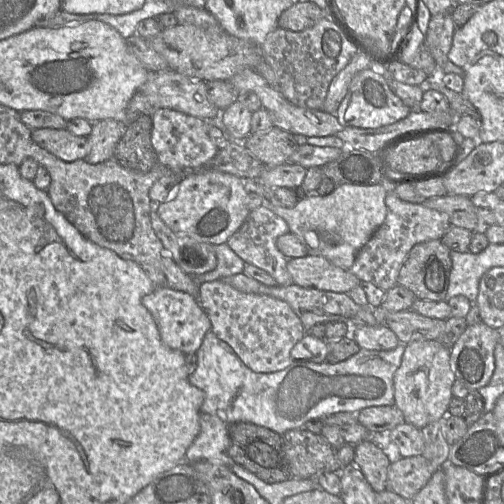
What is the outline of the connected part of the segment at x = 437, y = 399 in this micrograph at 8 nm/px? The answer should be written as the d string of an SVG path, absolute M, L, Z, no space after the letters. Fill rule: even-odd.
M438 340L413 341L405 346L401 364L394 373L394 405L402 412L404 423L418 429L448 415L452 385L456 377L451 369L450 349Z

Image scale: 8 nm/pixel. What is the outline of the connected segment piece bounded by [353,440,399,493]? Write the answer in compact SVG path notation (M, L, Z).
M364 440L354 445L354 448L353 463L361 470L372 489L376 493L386 490L388 467L399 455L392 450L388 456L370 440Z

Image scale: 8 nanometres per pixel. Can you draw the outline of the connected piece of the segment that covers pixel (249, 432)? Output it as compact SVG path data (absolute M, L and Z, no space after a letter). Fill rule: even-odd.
M234 422L228 427L229 456L259 479L268 484L284 482L294 478L283 450L282 435L251 422Z

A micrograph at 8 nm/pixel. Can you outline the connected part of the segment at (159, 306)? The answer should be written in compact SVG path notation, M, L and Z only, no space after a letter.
M156 287L143 297L142 303L153 316L160 338L167 347L184 354L197 354L205 334L211 331L211 322L196 297L168 287Z

